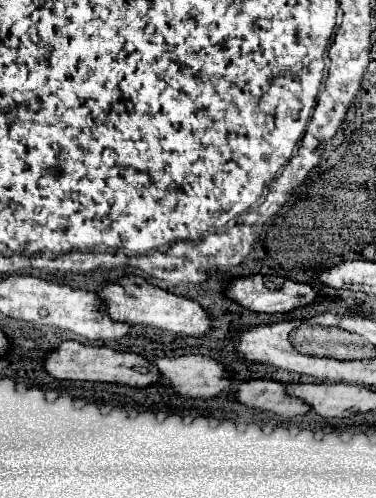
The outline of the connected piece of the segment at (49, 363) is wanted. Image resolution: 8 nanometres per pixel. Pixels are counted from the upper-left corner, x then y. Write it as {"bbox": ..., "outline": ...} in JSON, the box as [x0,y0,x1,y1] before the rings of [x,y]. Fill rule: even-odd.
{"bbox":[44,341,160,387],"outline":[[[62,341],[56,349],[52,349],[44,359],[44,369],[56,379],[106,381],[106,383],[120,383],[120,385],[132,385],[132,387],[146,387],[160,379],[156,365],[140,355],[116,351],[110,347],[90,347],[78,341]]]}

